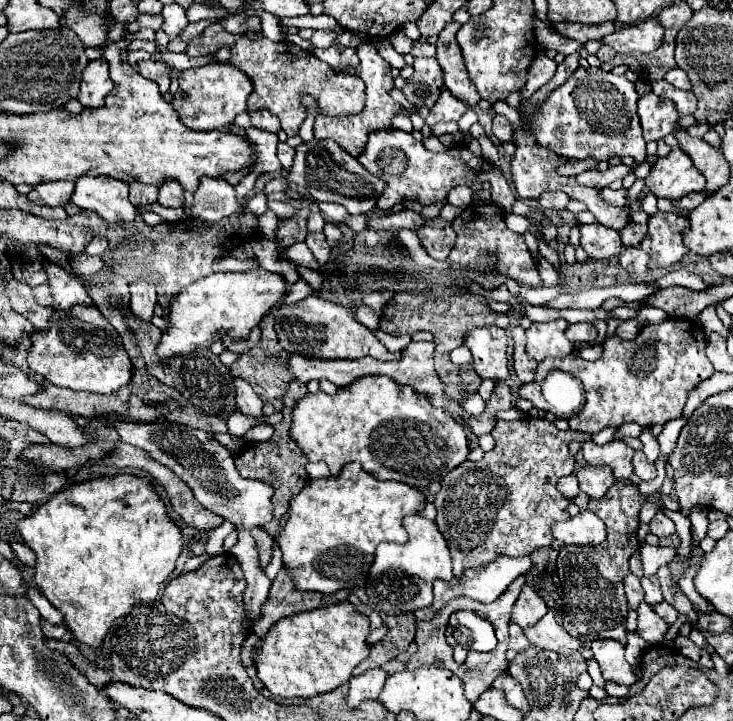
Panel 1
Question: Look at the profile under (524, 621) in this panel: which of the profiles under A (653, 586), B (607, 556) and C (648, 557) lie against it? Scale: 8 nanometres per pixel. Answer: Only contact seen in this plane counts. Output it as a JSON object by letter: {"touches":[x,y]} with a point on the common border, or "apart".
{"A":"apart","B":{"touches":[535,591]},"C":"apart"}

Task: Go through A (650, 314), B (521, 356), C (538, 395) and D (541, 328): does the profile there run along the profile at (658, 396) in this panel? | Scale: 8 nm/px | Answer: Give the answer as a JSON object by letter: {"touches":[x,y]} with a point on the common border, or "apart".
{"A":{"touches":[656,322]},"B":{"touches":[535,371]},"C":{"touches":[574,377]},"D":{"touches":[553,356]}}

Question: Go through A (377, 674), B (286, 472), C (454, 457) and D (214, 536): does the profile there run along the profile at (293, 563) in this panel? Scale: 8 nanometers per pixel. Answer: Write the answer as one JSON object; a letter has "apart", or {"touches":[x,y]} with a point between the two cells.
{"A":"apart","B":{"touches":[297,493]},"C":{"touches":[377,477]},"D":"apart"}

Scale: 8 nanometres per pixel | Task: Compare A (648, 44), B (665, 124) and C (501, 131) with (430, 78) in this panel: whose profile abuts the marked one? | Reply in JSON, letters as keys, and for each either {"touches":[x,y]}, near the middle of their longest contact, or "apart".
{"A":"apart","B":"apart","C":"apart"}

